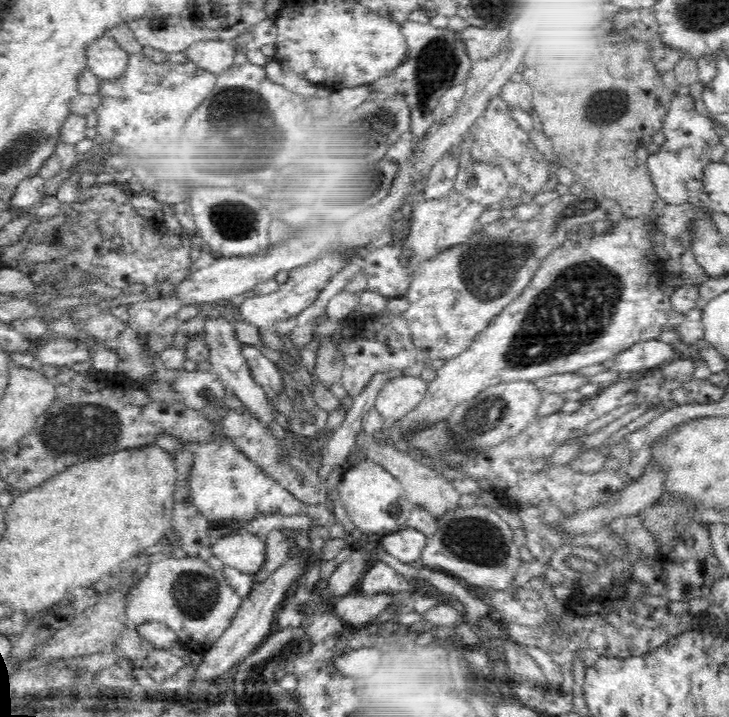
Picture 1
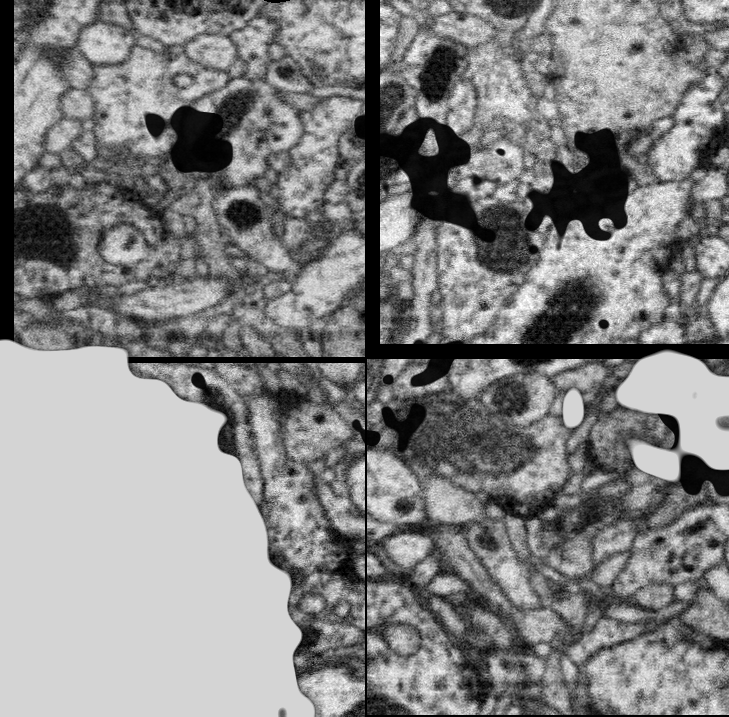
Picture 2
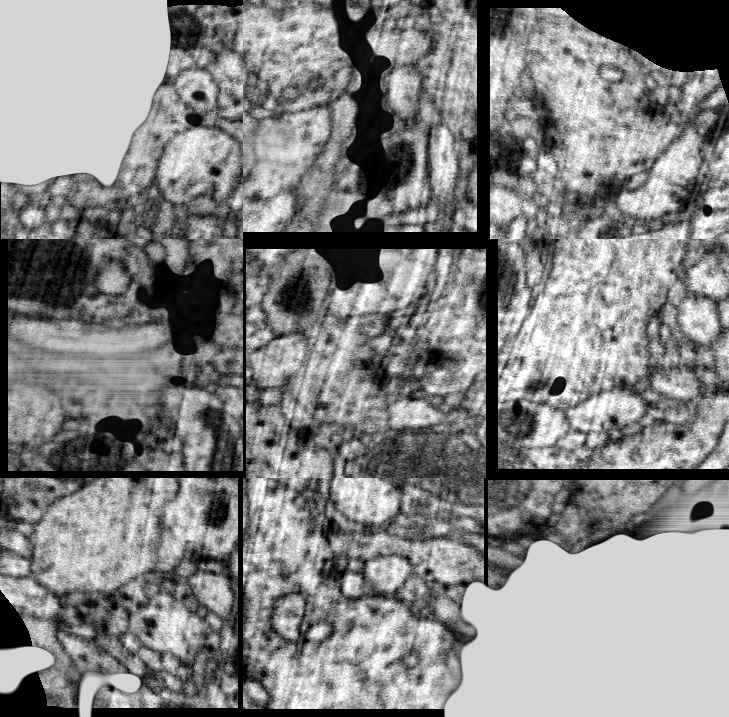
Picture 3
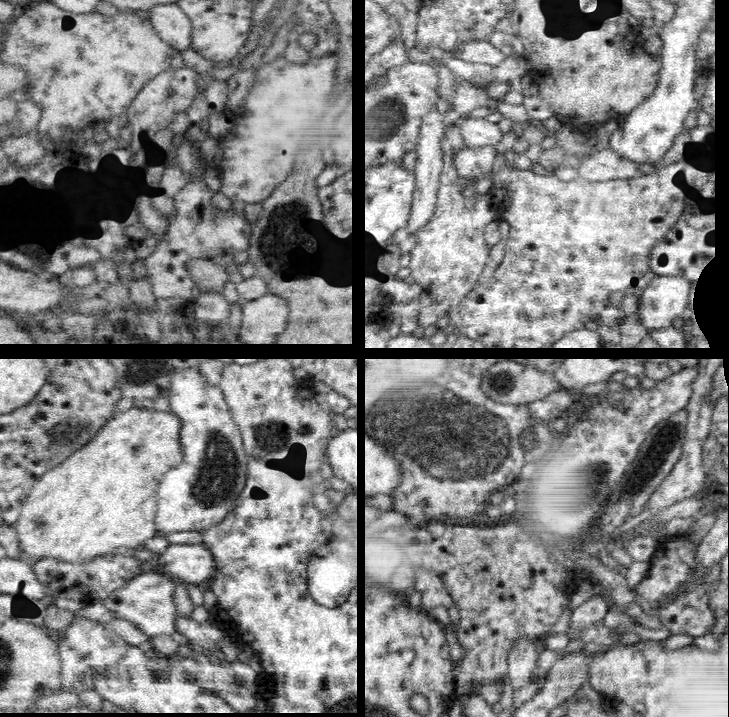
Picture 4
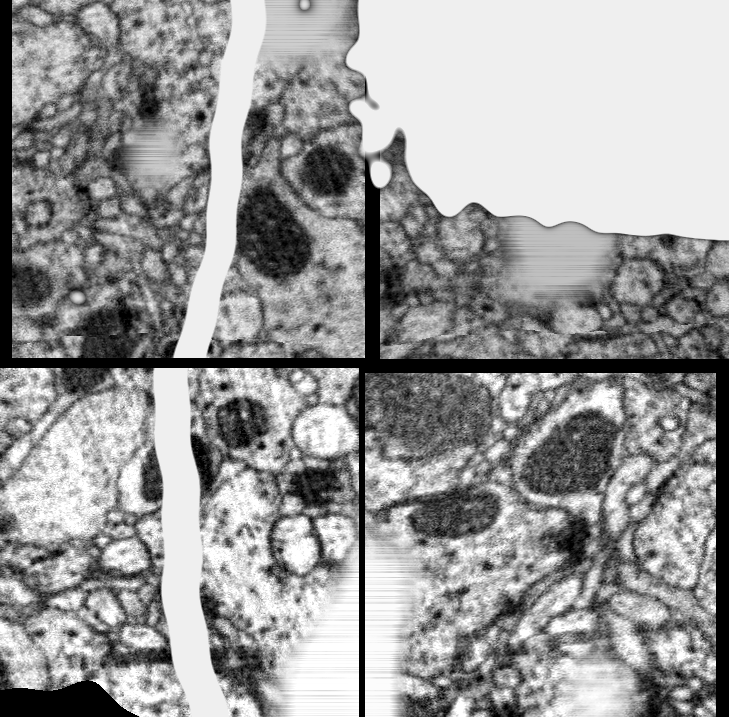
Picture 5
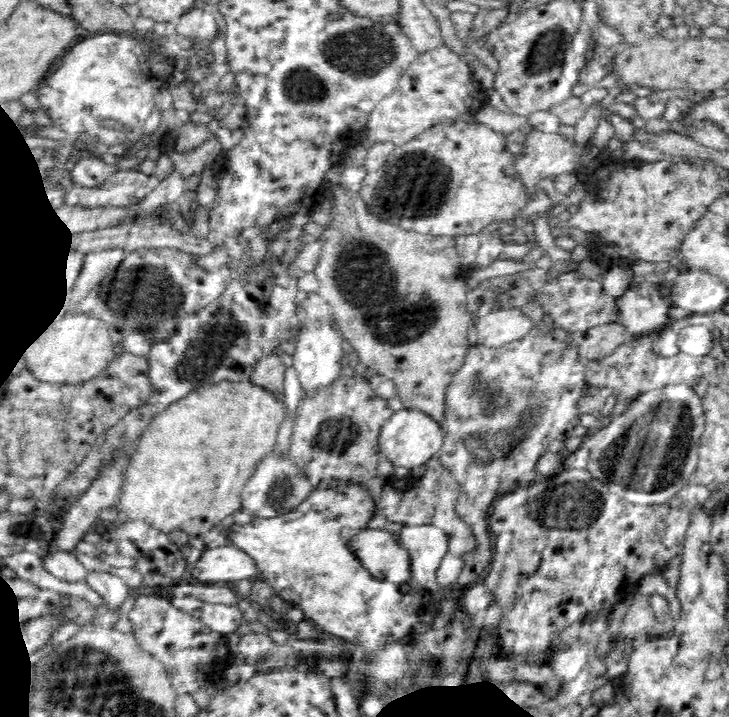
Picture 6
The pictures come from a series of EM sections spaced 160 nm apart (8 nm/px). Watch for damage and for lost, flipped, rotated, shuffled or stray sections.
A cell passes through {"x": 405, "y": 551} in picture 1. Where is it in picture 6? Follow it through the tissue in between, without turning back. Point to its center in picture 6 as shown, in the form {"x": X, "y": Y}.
{"x": 429, "y": 545}

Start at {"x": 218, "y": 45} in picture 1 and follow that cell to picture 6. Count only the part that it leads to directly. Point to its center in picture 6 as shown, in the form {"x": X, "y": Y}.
{"x": 197, "y": 23}

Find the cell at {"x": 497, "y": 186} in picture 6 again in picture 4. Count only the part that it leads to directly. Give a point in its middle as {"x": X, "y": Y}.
{"x": 369, "y": 209}

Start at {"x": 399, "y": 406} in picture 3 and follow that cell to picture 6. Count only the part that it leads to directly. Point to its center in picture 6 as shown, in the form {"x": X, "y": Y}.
{"x": 500, "y": 328}

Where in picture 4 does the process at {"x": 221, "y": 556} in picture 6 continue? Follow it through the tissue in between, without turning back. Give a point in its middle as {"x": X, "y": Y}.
{"x": 195, "y": 564}

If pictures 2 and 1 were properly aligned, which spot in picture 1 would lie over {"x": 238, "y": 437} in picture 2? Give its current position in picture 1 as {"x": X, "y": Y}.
{"x": 233, "y": 426}

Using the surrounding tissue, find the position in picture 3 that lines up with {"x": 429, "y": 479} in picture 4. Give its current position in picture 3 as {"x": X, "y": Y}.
{"x": 424, "y": 498}

